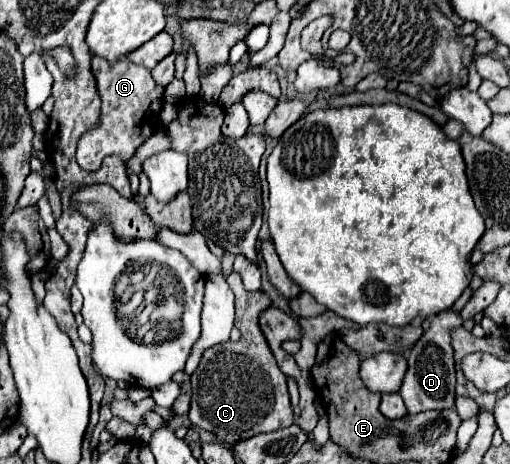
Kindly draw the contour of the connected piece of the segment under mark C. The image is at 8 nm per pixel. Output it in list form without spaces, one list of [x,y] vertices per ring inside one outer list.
[[[231,272],[227,282],[229,282],[231,290],[235,292],[235,326],[241,330],[241,340],[217,344],[203,352],[197,370],[191,374],[189,420],[193,426],[213,432],[223,444],[237,444],[255,434],[273,432],[273,430],[291,426],[293,424],[293,408],[289,404],[289,392],[287,392],[287,384],[285,384],[287,376],[279,370],[279,366],[271,354],[271,348],[267,346],[267,340],[259,328],[259,314],[271,306],[271,298],[263,290],[259,290],[259,292],[245,290],[239,272]]]

